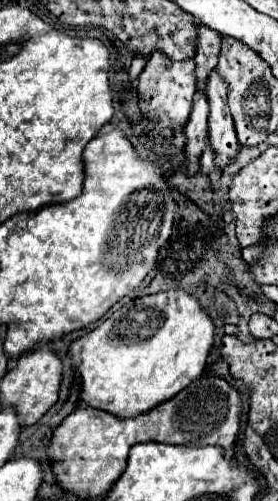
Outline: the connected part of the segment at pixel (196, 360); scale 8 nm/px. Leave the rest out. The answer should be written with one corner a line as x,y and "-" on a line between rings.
184,290
136,298
110,314
92,332
76,338
68,356
80,372
80,402
114,416
134,418
174,398
204,372
214,344
214,322

